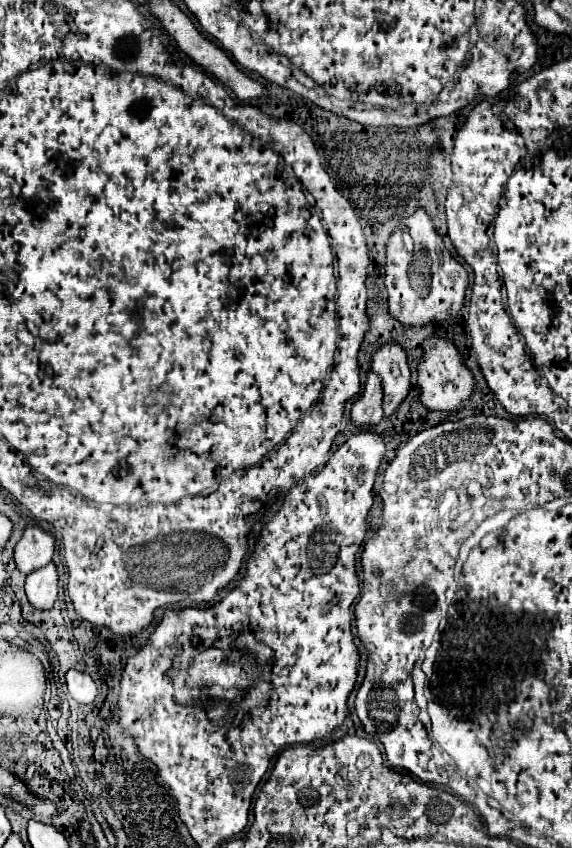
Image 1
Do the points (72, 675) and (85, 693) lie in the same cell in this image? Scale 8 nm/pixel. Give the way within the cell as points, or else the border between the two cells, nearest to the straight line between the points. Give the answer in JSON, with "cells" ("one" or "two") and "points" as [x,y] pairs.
{"cells":"one","points":[[75,686]]}

